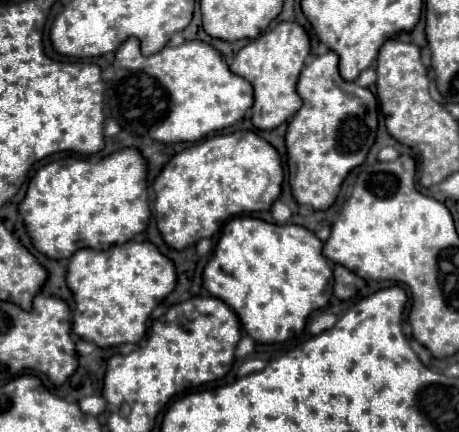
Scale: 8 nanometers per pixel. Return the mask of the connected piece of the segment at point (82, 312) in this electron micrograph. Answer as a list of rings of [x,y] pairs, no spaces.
[[[126,242],[116,244],[110,250],[98,252],[92,248],[78,250],[68,262],[66,282],[74,292],[76,310],[74,310],[74,334],[84,340],[94,342],[100,348],[118,346],[126,342],[140,342],[146,334],[146,320],[158,302],[162,302],[176,286],[176,266],[166,258],[152,242]]]

